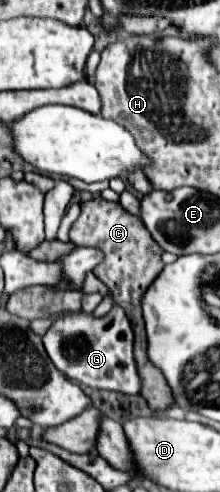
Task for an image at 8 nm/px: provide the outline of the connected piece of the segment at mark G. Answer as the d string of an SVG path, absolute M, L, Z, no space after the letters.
M114 305L102 317L94 317L82 309L66 311L50 325L42 339L48 357L66 377L94 389L120 391L128 395L140 393L140 377L136 373L136 363L132 357L132 327L120 305Z

